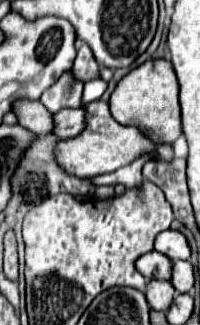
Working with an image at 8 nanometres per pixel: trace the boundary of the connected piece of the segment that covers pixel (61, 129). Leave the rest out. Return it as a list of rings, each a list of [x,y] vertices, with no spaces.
[[[59,110],[53,114],[55,120],[55,136],[59,138],[75,138],[85,130],[85,110]]]

